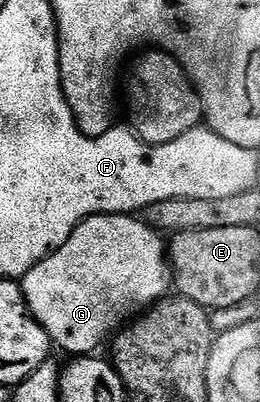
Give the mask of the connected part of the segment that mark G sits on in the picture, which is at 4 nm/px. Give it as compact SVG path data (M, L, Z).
M130 214L87 217L83 221L84 228L73 227L63 237L59 247L24 273L22 300L26 305L27 315L44 329L44 333L57 349L80 352L76 354L92 354L99 346L100 339L123 318L124 312L130 311L135 304L140 304L143 300L151 301L152 291L163 282L164 268L160 265L157 233L149 228L143 219L134 220L132 217L134 216Z

